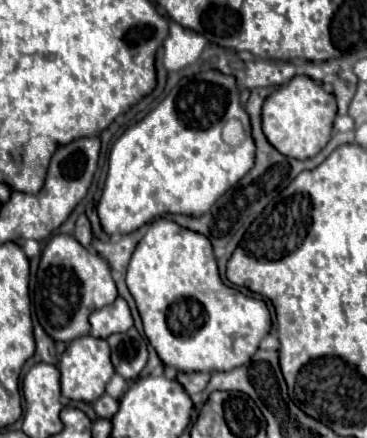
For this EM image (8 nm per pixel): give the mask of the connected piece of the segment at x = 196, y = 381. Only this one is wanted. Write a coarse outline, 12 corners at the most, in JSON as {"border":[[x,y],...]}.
{"border":[[177,374],[177,382],[189,396],[207,386],[211,374]]}

